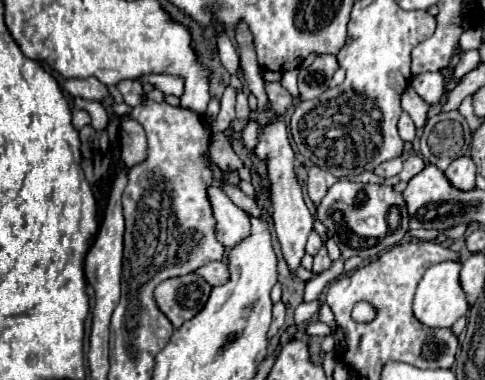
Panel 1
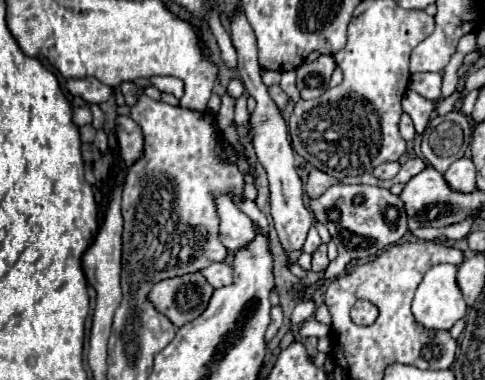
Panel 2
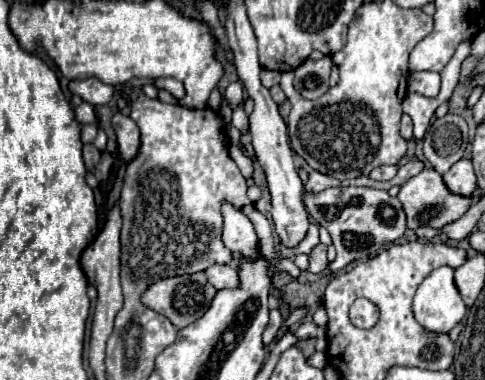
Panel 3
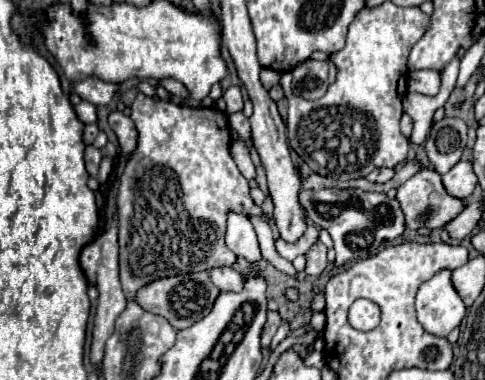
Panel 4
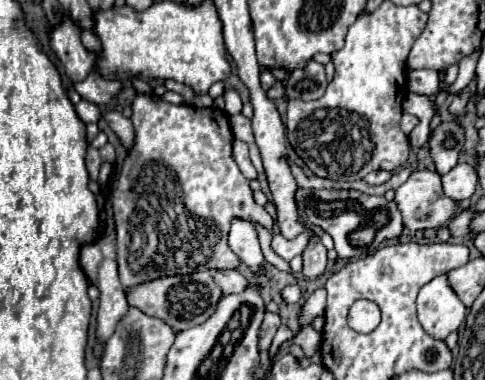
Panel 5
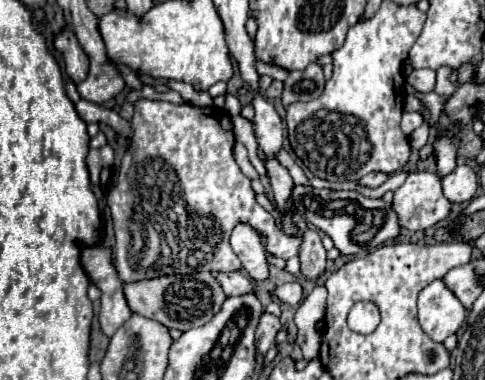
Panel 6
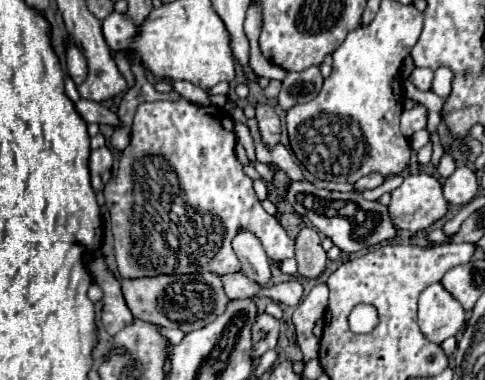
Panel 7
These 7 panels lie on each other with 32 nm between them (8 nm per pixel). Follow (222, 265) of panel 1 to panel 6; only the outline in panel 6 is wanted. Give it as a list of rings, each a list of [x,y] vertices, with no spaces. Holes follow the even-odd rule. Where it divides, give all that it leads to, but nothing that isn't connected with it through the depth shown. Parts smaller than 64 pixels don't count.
[[[216,272],[214,276],[220,282],[220,286],[224,288],[226,296],[240,296],[240,294],[254,290],[252,282],[240,272]]]

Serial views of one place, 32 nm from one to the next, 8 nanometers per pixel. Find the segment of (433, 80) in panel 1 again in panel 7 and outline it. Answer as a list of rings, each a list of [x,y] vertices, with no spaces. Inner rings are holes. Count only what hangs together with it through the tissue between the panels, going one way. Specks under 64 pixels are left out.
[[[414,68],[414,72],[408,78],[418,90],[430,90],[432,88],[432,80],[434,80],[434,72],[430,68]]]

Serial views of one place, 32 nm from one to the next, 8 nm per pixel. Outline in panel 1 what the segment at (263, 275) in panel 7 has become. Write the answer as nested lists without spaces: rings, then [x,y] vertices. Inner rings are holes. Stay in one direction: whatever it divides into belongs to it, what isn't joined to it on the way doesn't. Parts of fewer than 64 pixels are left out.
[[[208,186],[208,200],[216,216],[216,240],[232,248],[250,232],[250,218],[218,186]]]

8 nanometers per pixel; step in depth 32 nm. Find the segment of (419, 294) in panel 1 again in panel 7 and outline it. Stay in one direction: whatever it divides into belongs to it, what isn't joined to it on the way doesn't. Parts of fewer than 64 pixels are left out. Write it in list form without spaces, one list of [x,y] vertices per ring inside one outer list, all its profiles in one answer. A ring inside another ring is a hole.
[[[430,284],[418,298],[418,324],[424,336],[436,344],[456,336],[464,326],[466,314],[462,304],[440,284]]]

